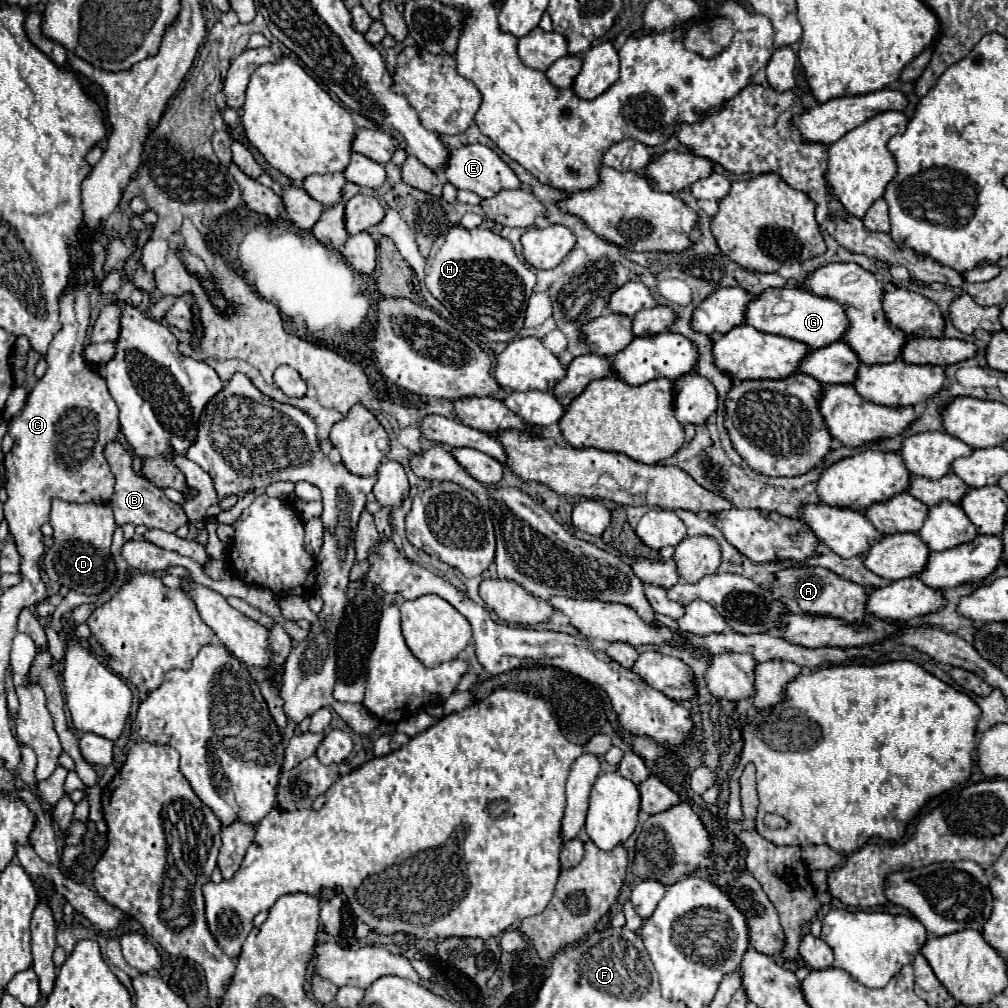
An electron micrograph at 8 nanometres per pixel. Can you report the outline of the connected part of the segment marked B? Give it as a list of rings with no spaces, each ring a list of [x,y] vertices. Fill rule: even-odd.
[[[112,441],[108,443],[108,447],[104,447],[104,457],[110,463],[110,471],[116,479],[114,483],[114,495],[110,499],[110,507],[114,511],[116,523],[122,527],[126,523],[134,523],[134,525],[146,525],[148,529],[162,529],[162,531],[170,531],[174,533],[178,527],[188,523],[188,517],[182,509],[182,505],[172,503],[162,489],[154,487],[148,479],[138,477],[134,467],[132,467],[132,459],[134,455],[130,453],[130,449],[126,449],[120,441]]]

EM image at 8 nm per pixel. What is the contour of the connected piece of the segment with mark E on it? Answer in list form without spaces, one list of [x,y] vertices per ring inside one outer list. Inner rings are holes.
[[[472,143],[472,145],[460,145],[456,149],[450,149],[448,153],[448,167],[444,167],[446,179],[456,187],[456,189],[466,189],[476,193],[482,199],[488,199],[496,195],[500,189],[518,189],[522,187],[514,171],[498,157],[496,151],[492,151],[486,145]]]

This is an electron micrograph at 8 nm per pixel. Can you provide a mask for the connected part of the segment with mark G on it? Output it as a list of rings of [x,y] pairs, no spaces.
[[[768,287],[768,291],[762,291],[746,307],[744,323],[764,333],[774,333],[774,335],[800,341],[804,345],[810,345],[812,349],[828,347],[830,343],[840,341],[840,337],[848,329],[846,313],[834,299],[812,295],[810,291],[804,291],[802,287],[782,287],[782,289]]]

